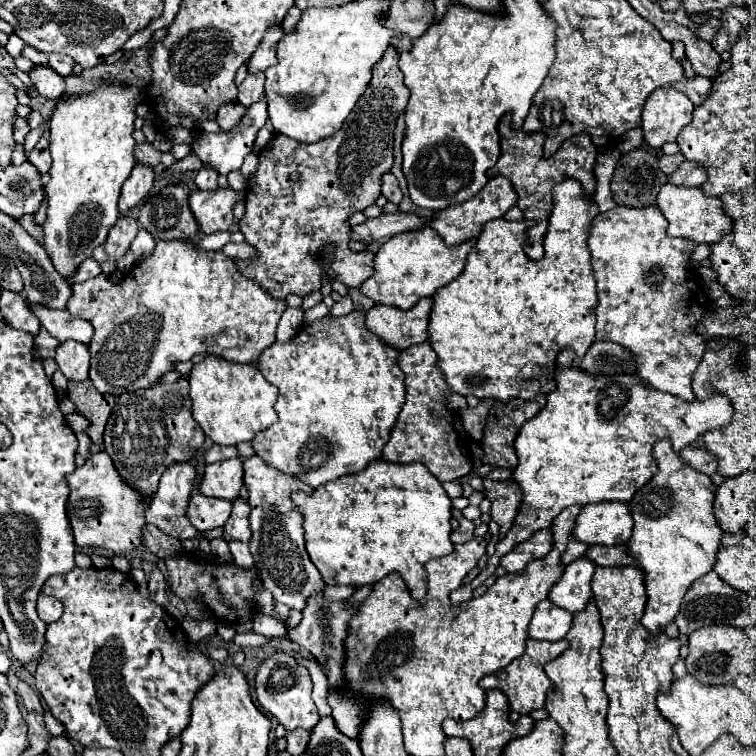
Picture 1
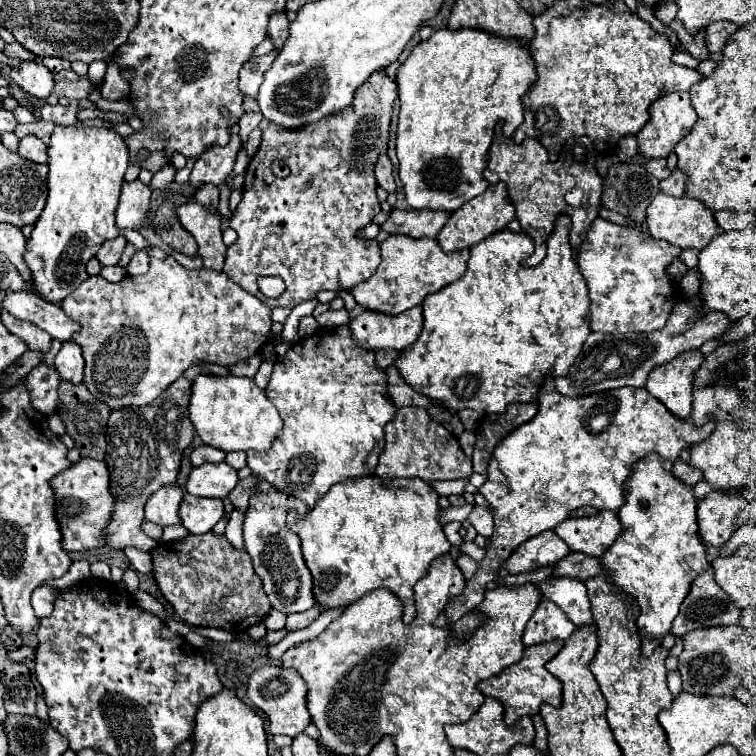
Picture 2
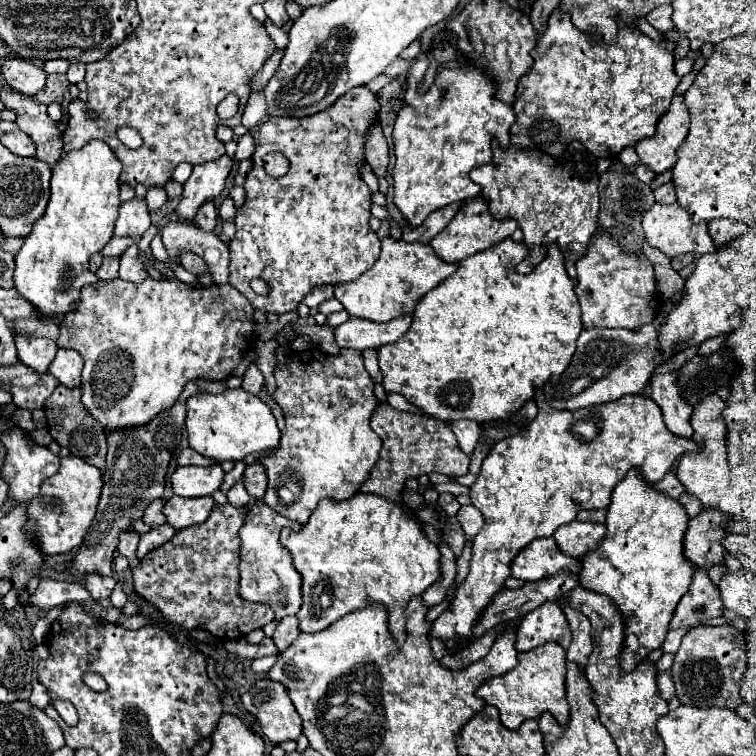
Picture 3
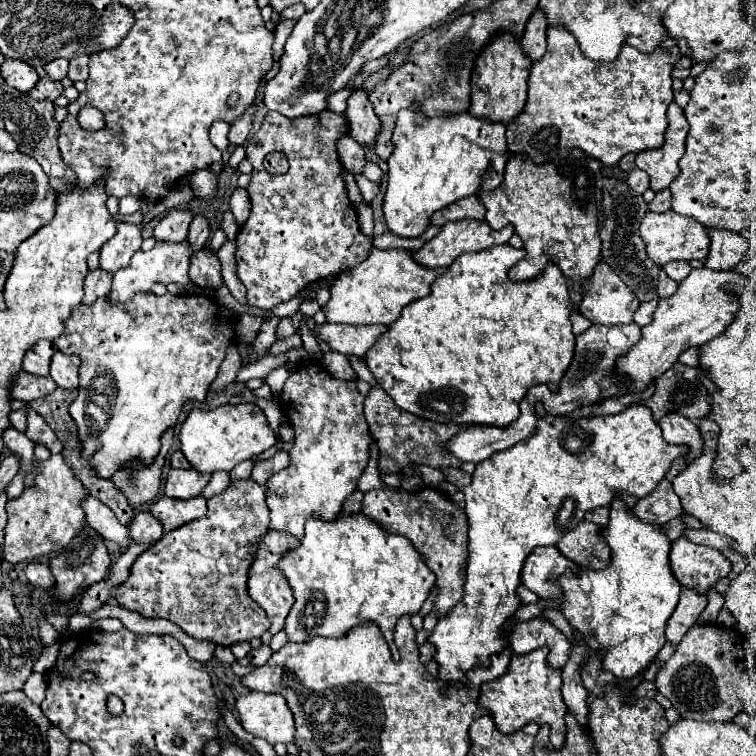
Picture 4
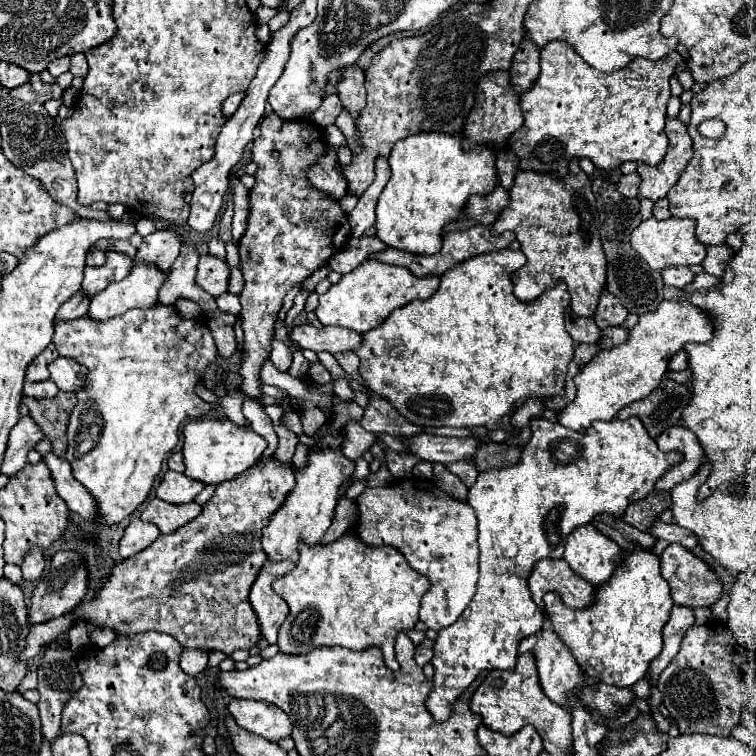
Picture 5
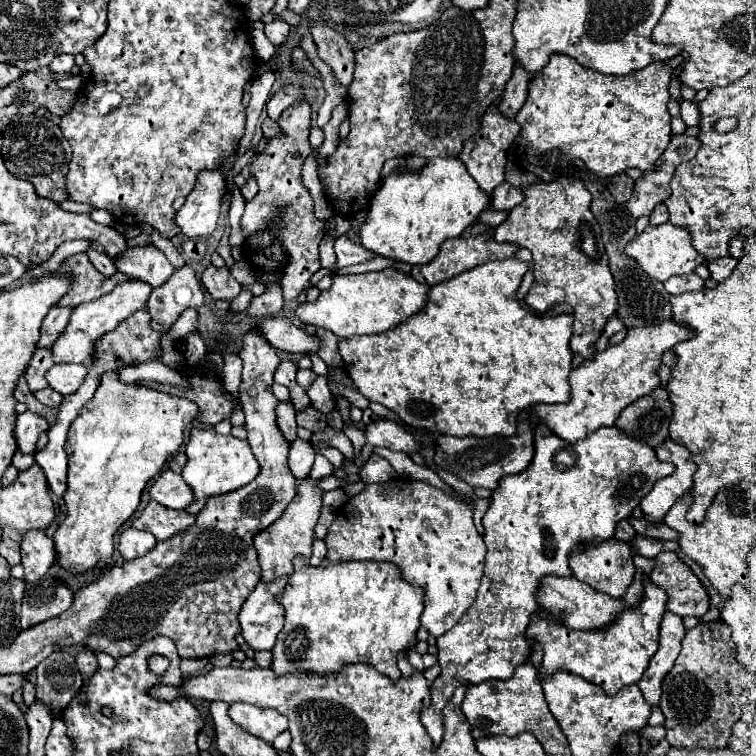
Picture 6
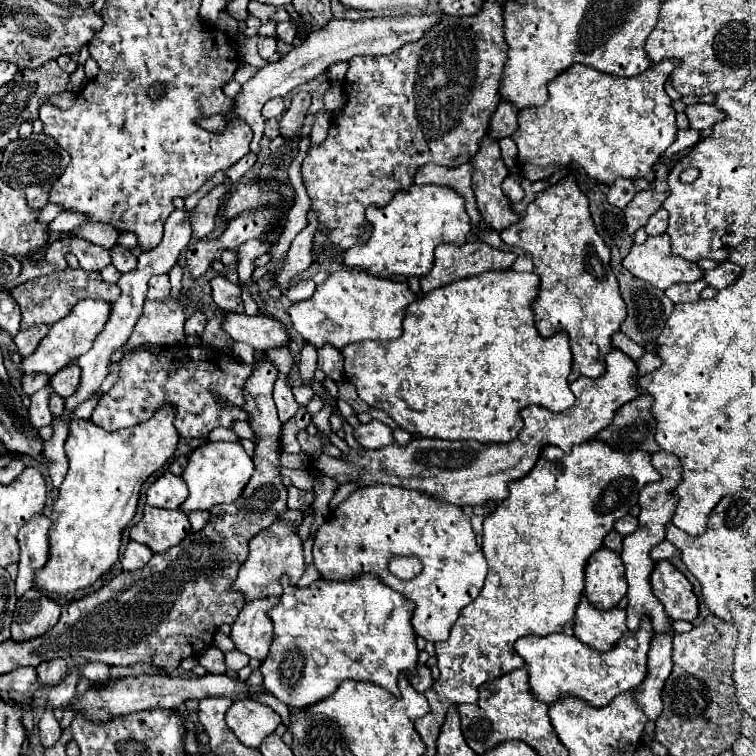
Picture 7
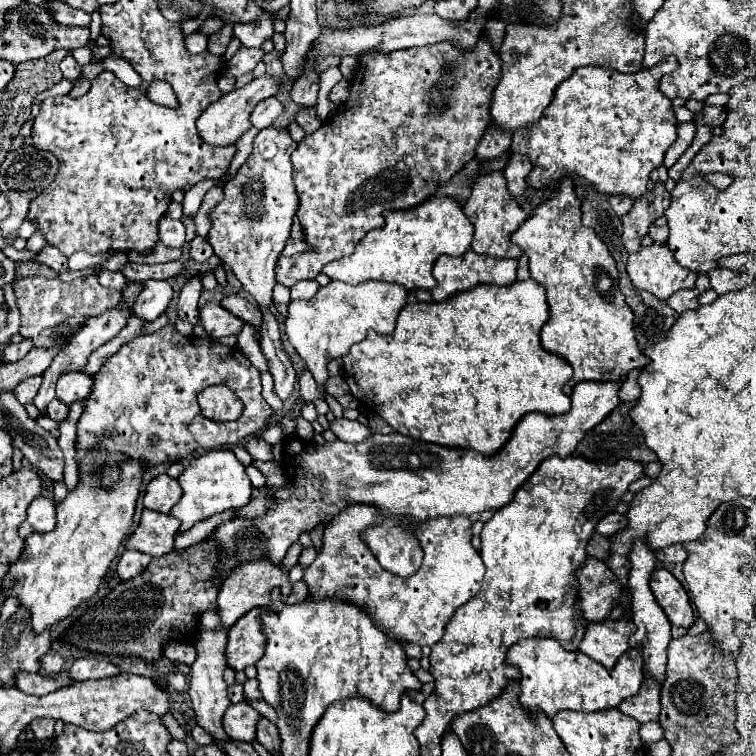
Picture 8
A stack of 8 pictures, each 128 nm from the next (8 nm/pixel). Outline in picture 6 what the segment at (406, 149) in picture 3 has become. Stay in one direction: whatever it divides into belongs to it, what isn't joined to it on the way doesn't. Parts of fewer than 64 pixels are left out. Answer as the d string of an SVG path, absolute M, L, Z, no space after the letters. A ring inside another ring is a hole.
M430 158L428 166L420 172L408 172L402 176L394 174L384 178L382 188L370 200L364 224L358 228L360 244L382 258L406 264L428 264L434 260L444 240L462 236L464 230L472 226L478 214L486 208L488 198L484 198L484 192L480 192L480 188L476 188L476 182L472 180L472 176L468 176L468 170L464 168L464 164L460 164L458 158Z

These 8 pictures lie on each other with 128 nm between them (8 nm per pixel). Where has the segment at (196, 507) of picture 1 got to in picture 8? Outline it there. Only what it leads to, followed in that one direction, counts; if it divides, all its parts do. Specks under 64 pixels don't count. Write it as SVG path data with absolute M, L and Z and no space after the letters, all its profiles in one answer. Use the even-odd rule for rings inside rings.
M144 508L138 528L126 542L126 550L138 550L150 556L164 556L172 552L176 528L180 528L180 522L176 518Z

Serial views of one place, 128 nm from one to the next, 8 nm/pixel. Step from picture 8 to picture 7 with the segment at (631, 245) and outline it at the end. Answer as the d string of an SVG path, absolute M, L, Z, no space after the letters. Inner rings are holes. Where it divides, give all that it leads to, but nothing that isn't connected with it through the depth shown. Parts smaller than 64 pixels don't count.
M668 162L664 164L656 164L656 178L650 186L650 190L642 190L634 196L634 200L624 208L624 216L626 216L626 230L630 236L634 236L634 232L638 228L644 228L648 218L662 208L662 202L670 196L666 178L668 178Z

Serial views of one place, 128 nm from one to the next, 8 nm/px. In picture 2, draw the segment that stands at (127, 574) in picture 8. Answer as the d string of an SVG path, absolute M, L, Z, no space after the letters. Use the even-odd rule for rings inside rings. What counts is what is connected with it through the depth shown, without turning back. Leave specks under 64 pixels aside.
M170 484L170 486L160 488L158 492L154 492L148 498L148 502L144 506L146 520L150 520L154 524L160 524L160 526L180 524L178 504L180 504L182 496L184 496L184 492L176 484Z

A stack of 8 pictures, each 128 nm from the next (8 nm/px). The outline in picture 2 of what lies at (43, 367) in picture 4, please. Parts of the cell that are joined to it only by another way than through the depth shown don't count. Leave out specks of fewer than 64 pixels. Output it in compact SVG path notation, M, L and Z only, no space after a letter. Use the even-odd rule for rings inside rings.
M2 312L2 322L14 336L20 336L20 340L24 340L28 350L42 352L42 354L46 354L50 350L52 336L48 336L44 330L36 328L34 324L28 324L24 320L16 320L14 316L8 316L8 312Z

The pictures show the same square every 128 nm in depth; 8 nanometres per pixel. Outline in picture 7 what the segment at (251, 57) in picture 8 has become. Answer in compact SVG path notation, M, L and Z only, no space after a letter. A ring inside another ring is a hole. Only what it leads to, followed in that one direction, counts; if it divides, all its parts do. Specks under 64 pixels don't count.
M258 38L258 54L268 60L276 52L276 42L278 38Z

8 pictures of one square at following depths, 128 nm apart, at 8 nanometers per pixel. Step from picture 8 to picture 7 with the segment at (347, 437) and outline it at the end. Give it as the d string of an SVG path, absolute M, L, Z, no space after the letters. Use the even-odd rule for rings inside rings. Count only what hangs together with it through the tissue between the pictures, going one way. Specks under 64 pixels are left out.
M372 420L370 424L360 424L358 428L354 428L354 440L368 450L376 450L394 442L392 430L378 420Z

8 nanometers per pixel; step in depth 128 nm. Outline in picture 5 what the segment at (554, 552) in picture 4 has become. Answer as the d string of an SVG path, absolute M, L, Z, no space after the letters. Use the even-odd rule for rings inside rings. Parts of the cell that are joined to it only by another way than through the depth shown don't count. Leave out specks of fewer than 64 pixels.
M540 560L528 580L528 586L532 592L532 600L540 608L544 606L542 596L546 592L558 594L564 606L572 610L582 610L590 606L596 598L594 586L588 584L584 578L576 576L566 560Z

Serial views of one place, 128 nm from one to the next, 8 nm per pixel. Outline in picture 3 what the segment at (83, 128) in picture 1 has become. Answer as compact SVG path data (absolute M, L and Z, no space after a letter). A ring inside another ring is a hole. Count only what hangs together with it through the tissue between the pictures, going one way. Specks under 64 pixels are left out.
M92 142L76 152L64 152L60 164L52 168L50 202L46 214L34 224L32 234L24 238L16 254L14 288L28 300L42 318L12 320L12 332L34 338L58 338L58 324L54 320L60 312L70 312L80 300L80 290L96 282L96 274L88 270L92 254L100 252L114 234L118 218L118 184L120 162L104 142Z

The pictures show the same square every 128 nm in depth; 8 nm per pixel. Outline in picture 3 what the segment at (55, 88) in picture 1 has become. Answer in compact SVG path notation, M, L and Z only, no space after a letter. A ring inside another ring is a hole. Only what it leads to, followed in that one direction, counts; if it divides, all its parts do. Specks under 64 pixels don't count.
M8 58L2 64L2 76L14 88L16 92L22 92L26 96L34 96L40 92L46 84L46 72L38 68L30 60L22 58Z

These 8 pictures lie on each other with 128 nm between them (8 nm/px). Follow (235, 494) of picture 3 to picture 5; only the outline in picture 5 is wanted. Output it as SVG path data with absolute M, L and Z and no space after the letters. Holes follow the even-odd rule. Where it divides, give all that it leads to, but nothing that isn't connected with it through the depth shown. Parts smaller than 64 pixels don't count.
M244 398L244 402L242 402L242 414L250 420L252 430L268 440L268 448L264 450L264 456L262 458L272 456L274 450L276 450L276 436L272 432L272 424L270 424L268 414L264 412L264 408L258 402L254 402L252 398Z

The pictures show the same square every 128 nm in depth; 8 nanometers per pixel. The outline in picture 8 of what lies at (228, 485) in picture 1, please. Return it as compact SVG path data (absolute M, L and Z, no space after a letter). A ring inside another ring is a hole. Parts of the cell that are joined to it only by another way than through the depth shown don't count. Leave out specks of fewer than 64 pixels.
M168 474L156 476L148 486L144 494L144 506L162 514L168 514L170 508L180 500L182 488L178 480L170 478Z

